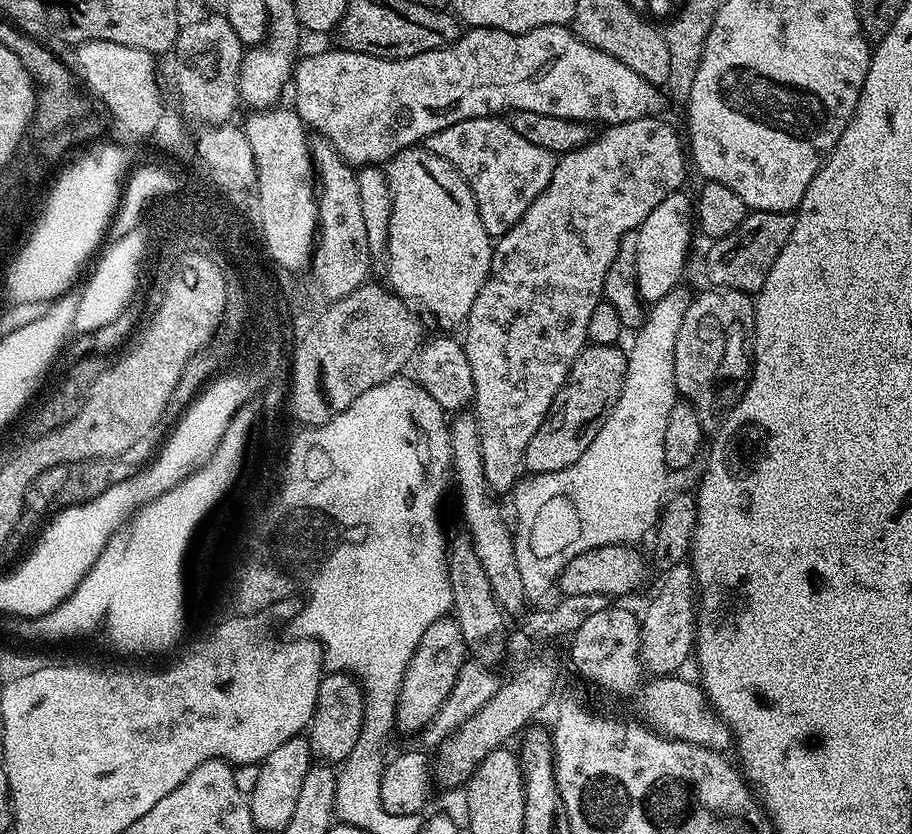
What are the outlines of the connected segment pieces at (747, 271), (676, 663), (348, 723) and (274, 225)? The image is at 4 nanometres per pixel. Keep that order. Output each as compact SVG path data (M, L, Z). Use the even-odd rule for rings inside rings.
M753 212L728 236L715 241L711 245L708 257L704 260L704 268L713 280L717 289L729 288L739 292L755 294L759 292L762 282L766 282L766 274L770 274L770 266L774 266L774 258L782 254L782 246L792 233L793 217L787 212Z
M685 562L674 566L669 572L663 573L660 589L656 597L648 604L644 616L640 620L640 663L645 669L652 671L653 677L671 676L681 671L680 667L693 655L696 642L696 622L698 619L698 585L692 572L691 563Z
M328 672L320 677L318 686L318 702L316 712L312 715L306 729L308 745L312 748L313 757L327 762L333 766L343 765L344 759L354 750L354 745L358 742L358 734L362 734L364 725L364 690L360 687L360 681L355 675L346 672Z
M277 106L265 108L251 113L242 127L250 142L250 150L254 150L256 178L254 192L261 208L260 228L264 235L264 251L273 265L281 264L288 272L296 272L299 268L307 269L312 262L312 254L316 247L318 225L320 223L320 201L318 199L318 181L316 170L312 166L312 149L310 132L304 120L291 107Z

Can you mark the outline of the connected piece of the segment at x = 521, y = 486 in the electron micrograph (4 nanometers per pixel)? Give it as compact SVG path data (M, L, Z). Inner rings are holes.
M678 286L674 290L670 290L670 294L666 294L666 298L662 298L658 303L651 305L647 309L644 324L636 332L636 342L628 353L628 373L624 379L622 386L622 394L618 398L618 402L612 407L611 412L604 417L604 424L598 430L598 434L594 438L594 442L590 442L590 446L586 446L586 450L582 454L582 458L578 458L576 462L570 466L566 466L557 472L538 472L535 474L525 475L517 480L515 487L510 493L512 504L516 507L516 512L520 515L520 531L519 528L513 535L515 542L515 557L518 558L519 573L522 575L522 586L524 595L527 599L538 600L542 594L546 593L552 586L554 581L559 577L560 571L564 566L570 563L578 554L582 554L591 548L598 546L610 546L611 544L630 544L635 545L636 540L640 540L644 535L651 533L656 527L656 522L660 518L660 509L666 500L668 488L668 475L670 469L664 460L664 439L666 438L666 422L670 419L670 410L678 402L678 393L676 391L676 379L674 378L674 342L678 338L678 330L682 326L682 318L684 311L690 306L693 293L687 292L684 286Z

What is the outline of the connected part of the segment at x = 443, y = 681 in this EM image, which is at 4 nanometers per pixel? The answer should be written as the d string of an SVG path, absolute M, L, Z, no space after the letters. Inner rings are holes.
M445 618L434 622L434 626L430 626L430 630L422 634L422 642L418 642L418 650L414 650L414 658L410 658L406 666L406 674L402 678L398 694L396 728L399 731L416 734L427 728L450 690L454 690L454 682L458 682L458 670L462 670L468 655L468 648L464 645L455 619Z

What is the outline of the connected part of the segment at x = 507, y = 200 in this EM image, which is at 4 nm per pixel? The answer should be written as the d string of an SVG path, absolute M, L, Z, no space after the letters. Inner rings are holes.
M483 116L482 118L470 118L458 122L454 126L446 126L446 130L438 130L438 134L430 134L426 141L428 151L438 154L442 158L446 158L446 162L450 162L458 170L458 174L462 174L462 178L470 186L470 190L476 199L478 206L478 214L482 218L482 226L486 226L489 236L499 238L506 235L513 226L518 222L518 218L522 218L522 214L526 214L526 210L530 206L530 202L534 202L534 198L538 198L538 194L542 194L542 190L546 190L546 186L550 182L550 178L554 174L554 166L557 157L550 150L542 150L542 146L533 146L526 138L521 138L519 134L508 125L507 119L500 116Z

